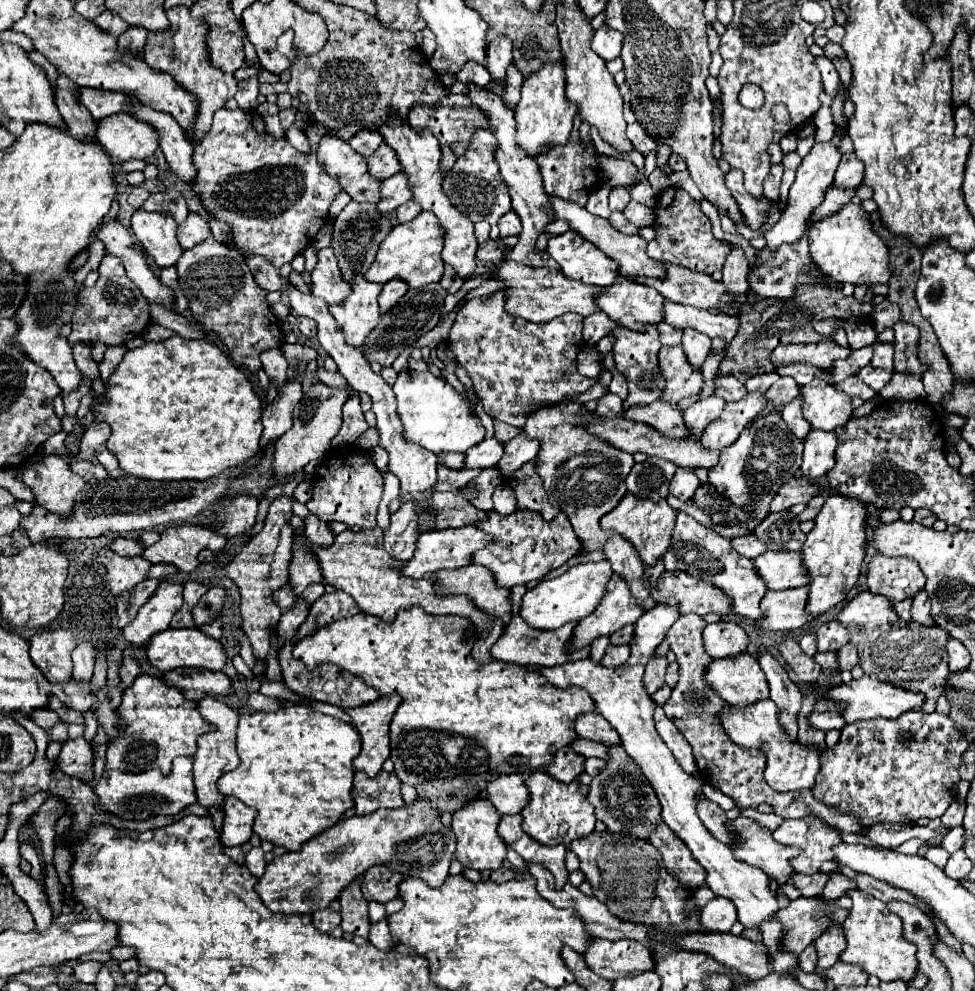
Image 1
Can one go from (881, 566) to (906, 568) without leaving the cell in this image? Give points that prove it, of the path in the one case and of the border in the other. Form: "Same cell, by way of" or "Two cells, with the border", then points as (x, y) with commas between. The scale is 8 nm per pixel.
Same cell, by way of (888, 563)

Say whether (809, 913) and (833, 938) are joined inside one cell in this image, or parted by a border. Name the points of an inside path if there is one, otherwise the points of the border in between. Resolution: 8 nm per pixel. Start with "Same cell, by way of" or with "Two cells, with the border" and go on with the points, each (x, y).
Two cells, with the border (813, 944), (813, 942), (825, 931), (825, 928), (829, 927), (829, 924), (839, 923), (842, 925)

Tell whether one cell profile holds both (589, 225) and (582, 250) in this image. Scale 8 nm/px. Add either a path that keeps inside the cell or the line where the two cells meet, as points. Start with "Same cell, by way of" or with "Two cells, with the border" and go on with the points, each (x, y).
Two cells, with the border (570, 230), (575, 234), (581, 235), (581, 238), (586, 239), (586, 241), (596, 245), (610, 259), (616, 261), (617, 266), (619, 266), (620, 275)

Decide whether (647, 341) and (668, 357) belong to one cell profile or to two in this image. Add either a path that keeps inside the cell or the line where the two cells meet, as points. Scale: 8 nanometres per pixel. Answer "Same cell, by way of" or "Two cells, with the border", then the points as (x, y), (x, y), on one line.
Two cells, with the border (659, 400), (661, 390), (665, 387), (664, 378), (661, 378), (659, 372), (657, 358), (662, 346)

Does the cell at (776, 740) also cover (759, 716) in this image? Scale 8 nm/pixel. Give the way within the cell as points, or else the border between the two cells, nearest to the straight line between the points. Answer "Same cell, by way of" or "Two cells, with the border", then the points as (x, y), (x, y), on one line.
Same cell, by way of (766, 731)

